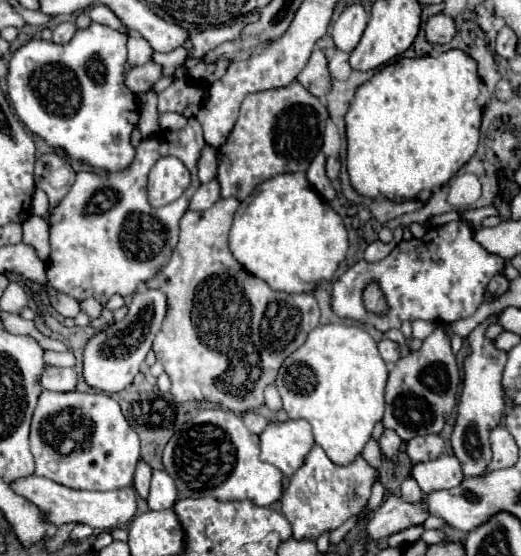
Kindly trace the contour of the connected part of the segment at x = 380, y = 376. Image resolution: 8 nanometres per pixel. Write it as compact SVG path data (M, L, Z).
M324 324L316 326L308 334L306 342L284 360L276 378L276 386L282 396L288 418L308 420L316 444L326 450L328 458L336 464L350 464L362 452L364 444L372 434L374 424L382 420L386 378L388 368L378 354L374 338L364 328L352 324Z

